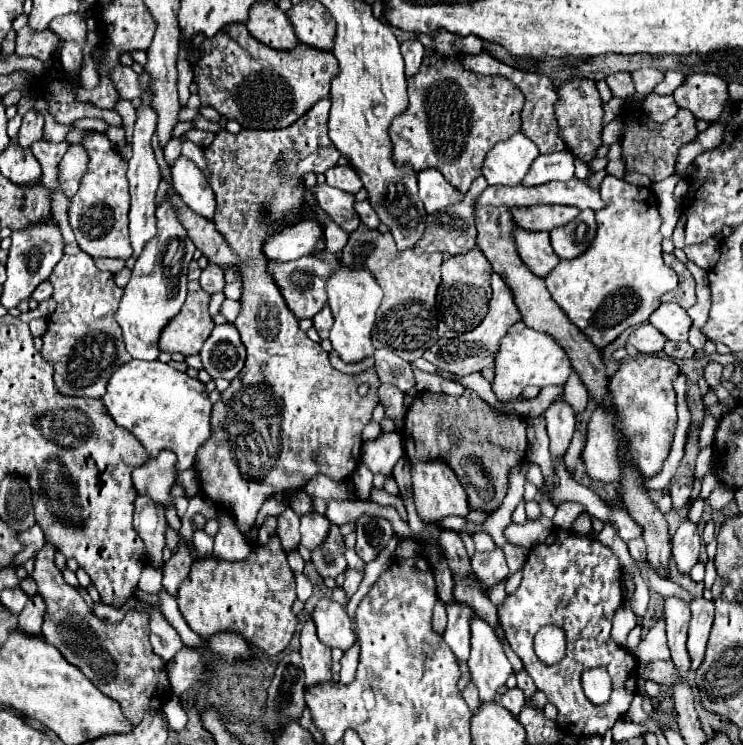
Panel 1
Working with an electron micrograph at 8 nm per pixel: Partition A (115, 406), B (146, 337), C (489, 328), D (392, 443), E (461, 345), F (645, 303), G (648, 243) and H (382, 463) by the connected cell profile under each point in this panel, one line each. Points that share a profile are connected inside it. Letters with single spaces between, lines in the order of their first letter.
A
B
C E
D H
F G

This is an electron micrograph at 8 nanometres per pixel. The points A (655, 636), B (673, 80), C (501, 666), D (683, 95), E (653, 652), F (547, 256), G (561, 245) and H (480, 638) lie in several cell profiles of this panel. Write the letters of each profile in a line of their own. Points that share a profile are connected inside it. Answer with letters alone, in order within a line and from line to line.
A E
B
C H
D
F
G

